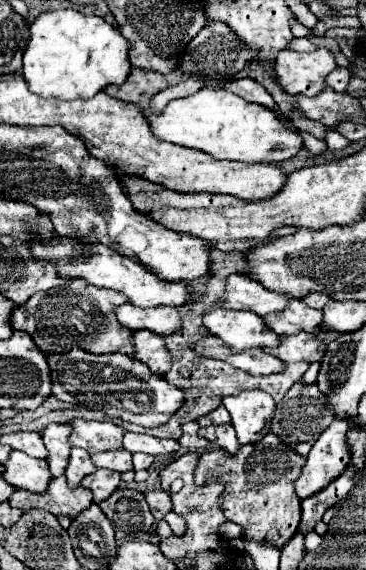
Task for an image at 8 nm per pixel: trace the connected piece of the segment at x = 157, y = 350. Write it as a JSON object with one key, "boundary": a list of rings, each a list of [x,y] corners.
{"boundary":[[[141,329],[131,333],[131,341],[135,345],[135,359],[145,363],[151,369],[151,373],[163,375],[165,371],[169,371],[171,367],[169,351],[159,335]]]}

